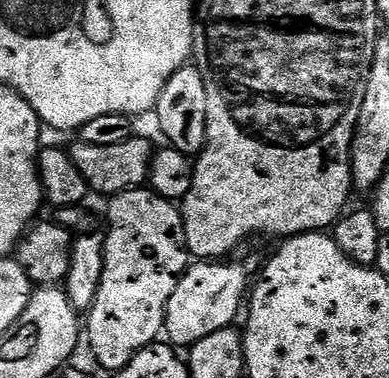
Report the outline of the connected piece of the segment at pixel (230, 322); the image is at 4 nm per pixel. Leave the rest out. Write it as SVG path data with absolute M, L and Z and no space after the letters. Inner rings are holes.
M198 260L187 266L185 274L179 278L176 292L172 292L172 300L168 300L164 327L165 337L175 347L192 347L200 340L212 336L212 332L220 332L235 325L234 317L238 309L240 314L244 299L251 289L252 274L250 278L250 270L244 263L229 262Z

